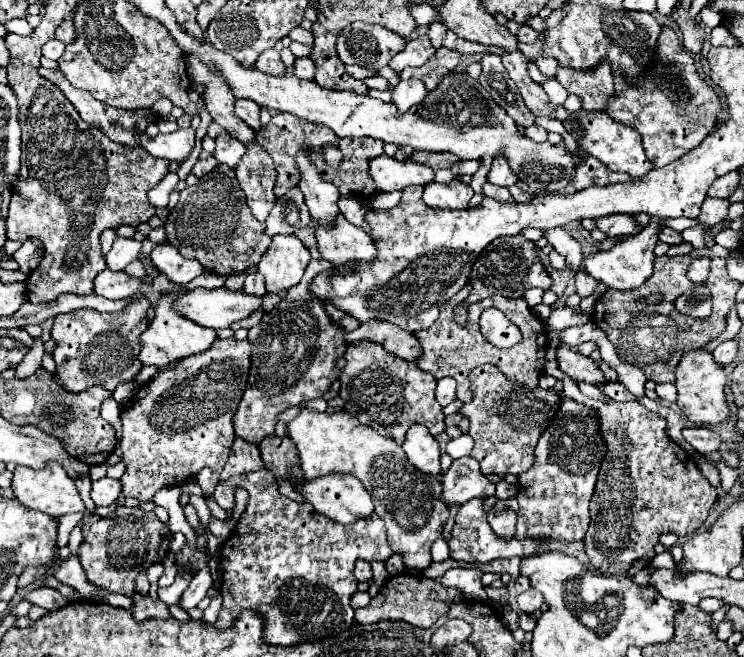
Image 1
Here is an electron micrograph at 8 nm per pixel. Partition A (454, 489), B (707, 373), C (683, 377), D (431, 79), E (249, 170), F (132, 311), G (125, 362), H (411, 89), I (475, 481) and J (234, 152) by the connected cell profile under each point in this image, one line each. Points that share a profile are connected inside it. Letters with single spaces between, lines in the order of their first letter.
A I
B C
D
E
F G
H
J

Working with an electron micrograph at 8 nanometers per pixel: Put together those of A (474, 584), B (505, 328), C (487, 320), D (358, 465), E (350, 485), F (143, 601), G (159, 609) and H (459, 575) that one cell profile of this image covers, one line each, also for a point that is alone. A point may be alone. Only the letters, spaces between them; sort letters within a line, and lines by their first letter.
A H
B C
D
E
F G

